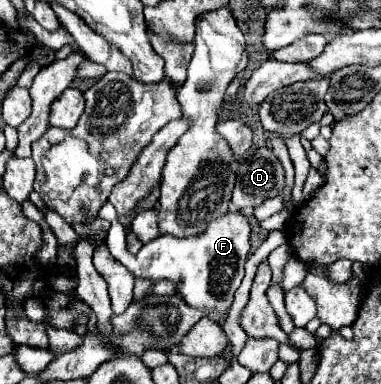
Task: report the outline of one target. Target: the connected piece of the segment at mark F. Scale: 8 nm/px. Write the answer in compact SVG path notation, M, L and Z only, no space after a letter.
M109 201L99 210L98 218L107 219L112 223L106 235L108 249L136 277L150 277L152 281L170 279L178 283L180 295L192 307L206 309L206 311L218 309L220 313L230 309L234 293L242 283L244 261L250 251L250 223L242 213L228 211L224 217L214 219L214 223L208 223L208 227L200 235L192 235L192 237L160 235L148 241L146 245L142 245L142 249L136 255L126 251L124 228L119 223L117 212Z

